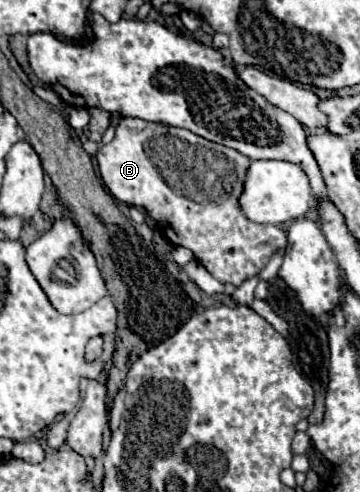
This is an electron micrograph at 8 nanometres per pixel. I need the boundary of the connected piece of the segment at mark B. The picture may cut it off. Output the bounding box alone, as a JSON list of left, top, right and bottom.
[96,117,288,287]

